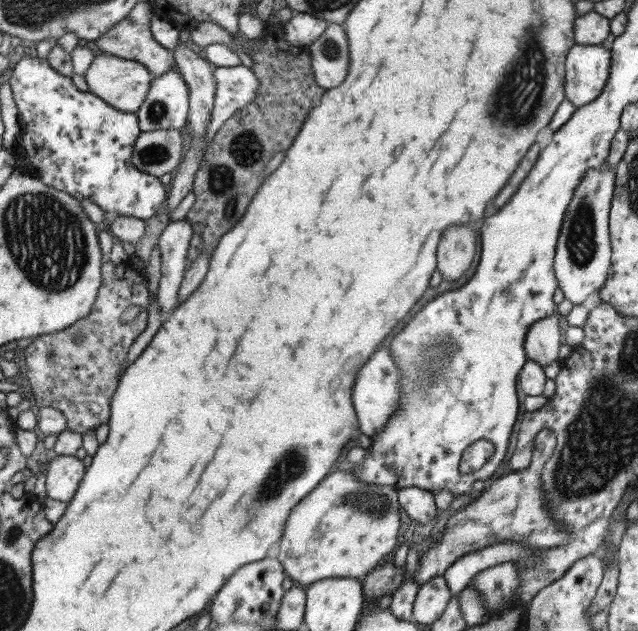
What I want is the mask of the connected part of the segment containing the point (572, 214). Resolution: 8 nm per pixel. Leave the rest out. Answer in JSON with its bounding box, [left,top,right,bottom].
[552,163,615,305]

